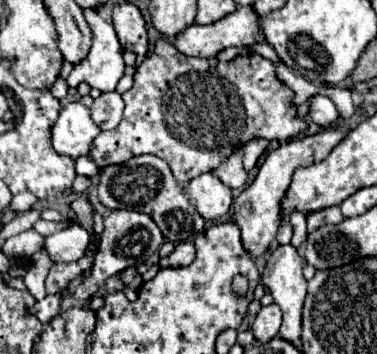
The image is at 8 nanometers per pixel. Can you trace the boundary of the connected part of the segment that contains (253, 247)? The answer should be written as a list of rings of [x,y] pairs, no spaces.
[[[330,128],[330,130],[318,132],[316,136],[306,136],[300,140],[284,142],[276,150],[272,150],[272,154],[266,156],[254,182],[234,200],[234,218],[236,218],[236,224],[240,226],[240,232],[242,232],[242,246],[248,250],[248,254],[252,258],[266,254],[266,250],[276,240],[278,228],[282,224],[282,200],[290,188],[294,170],[324,160],[328,156],[328,152],[338,142],[342,142],[342,138],[344,138],[342,130]]]

